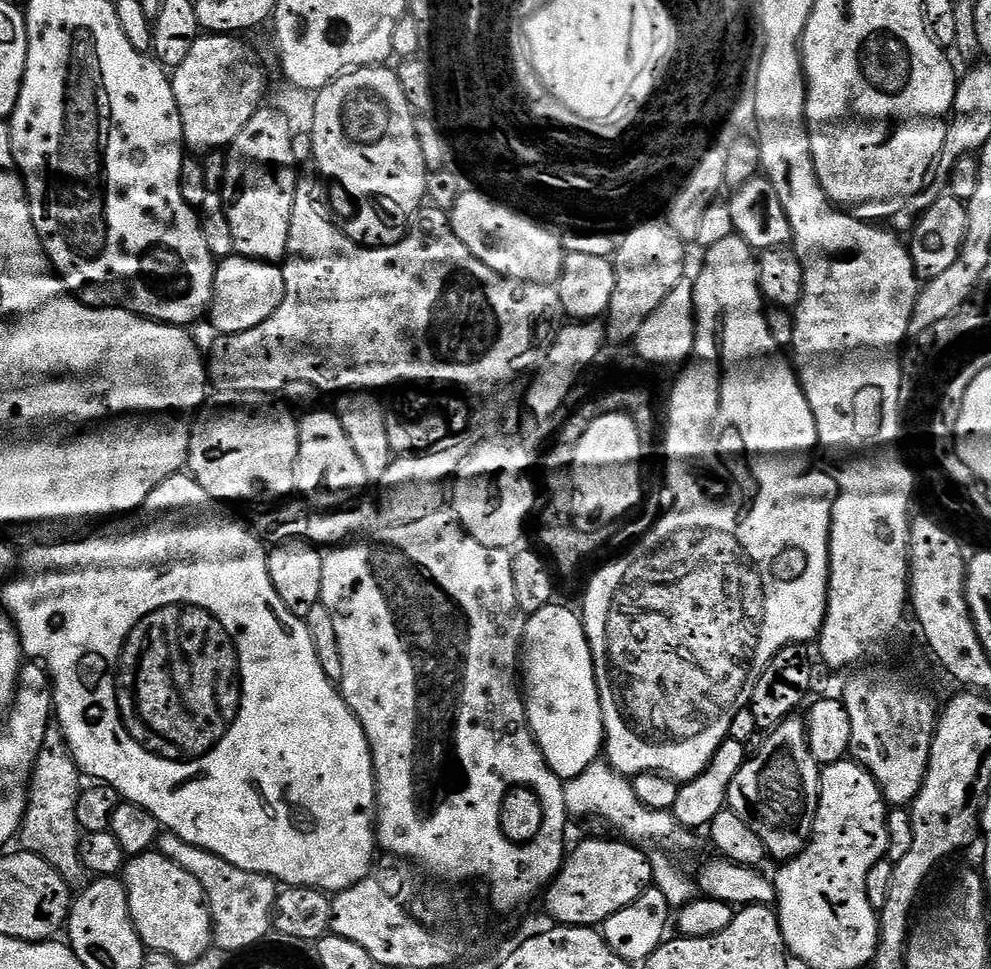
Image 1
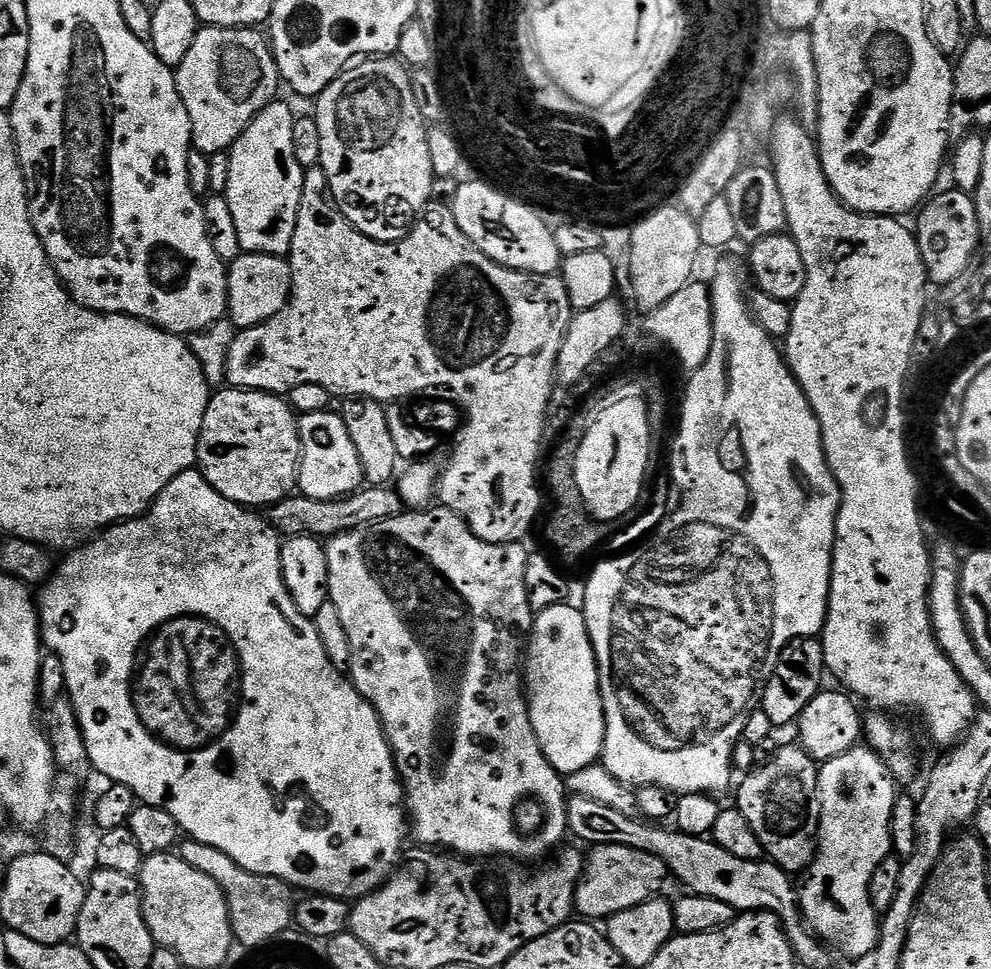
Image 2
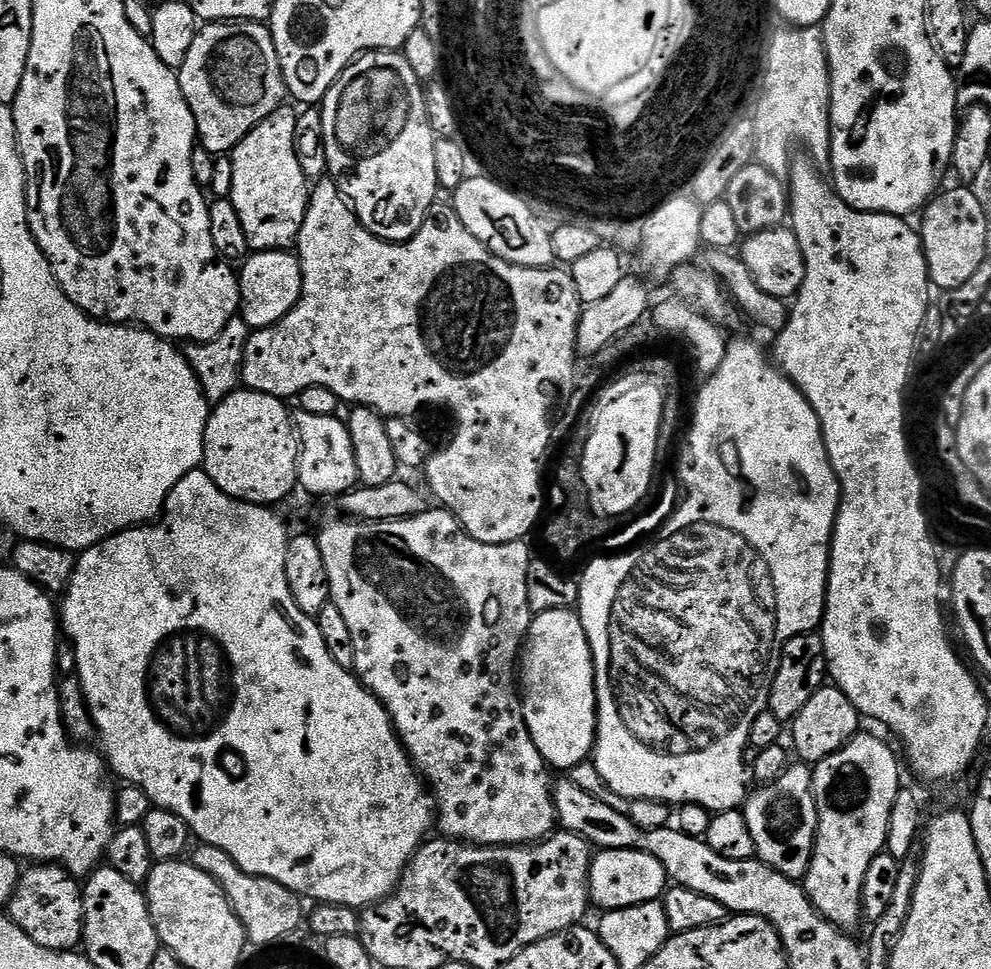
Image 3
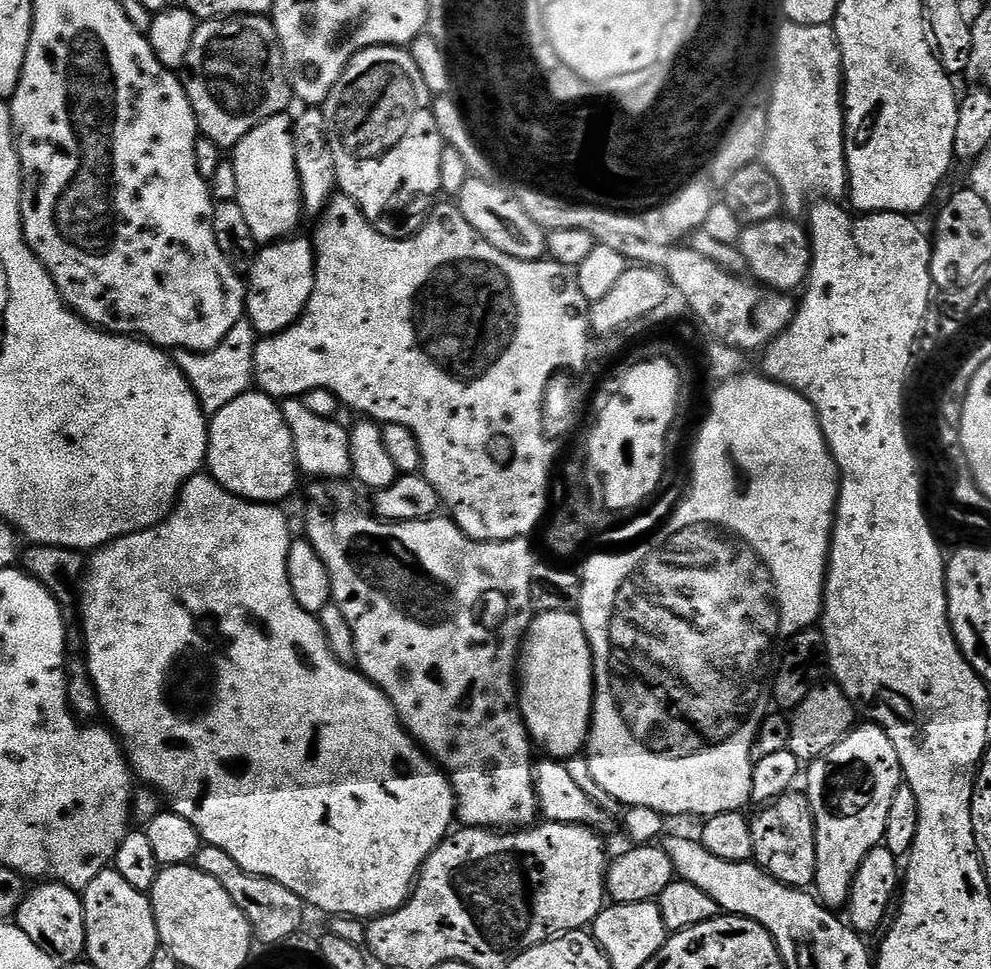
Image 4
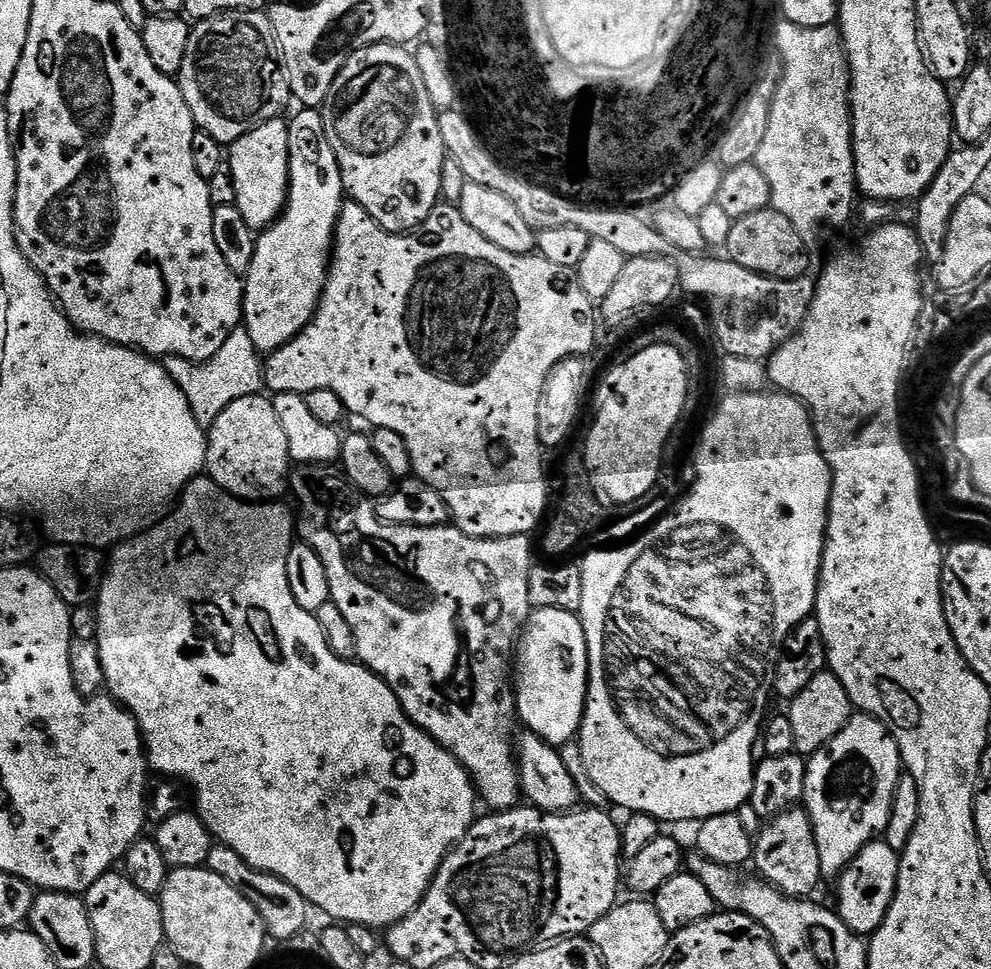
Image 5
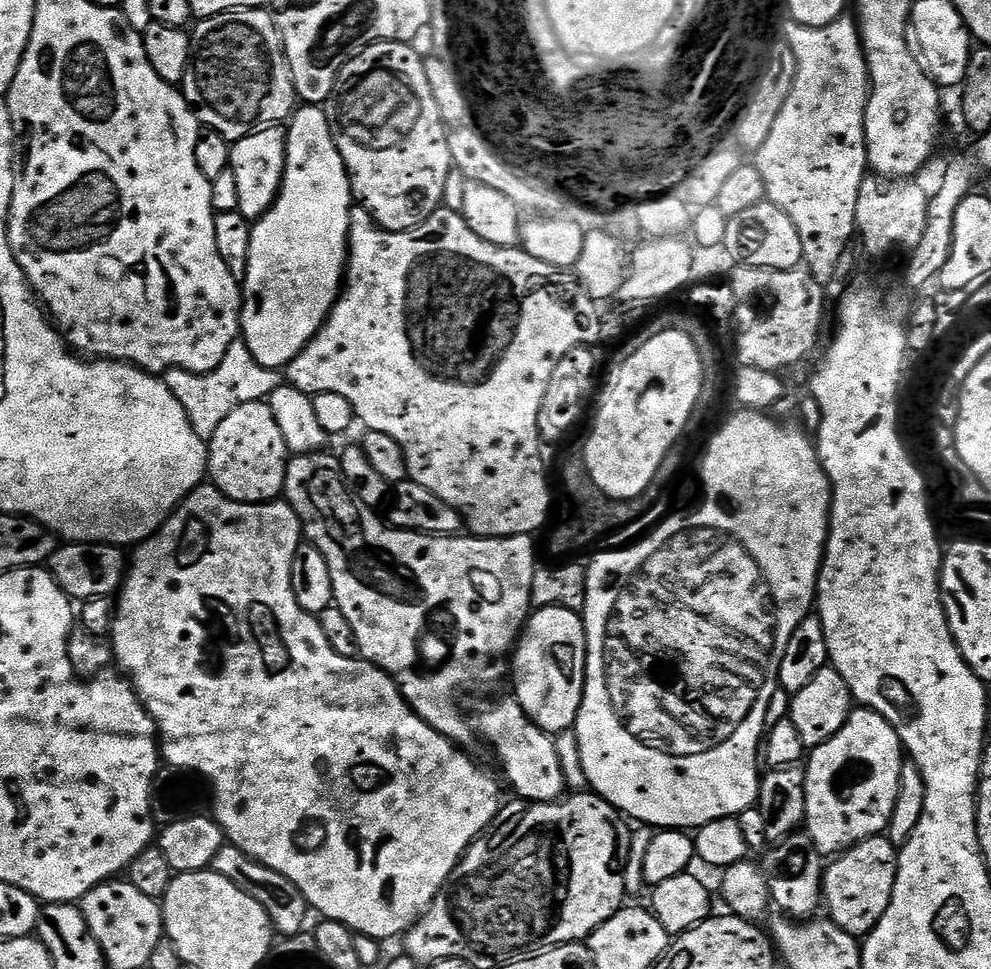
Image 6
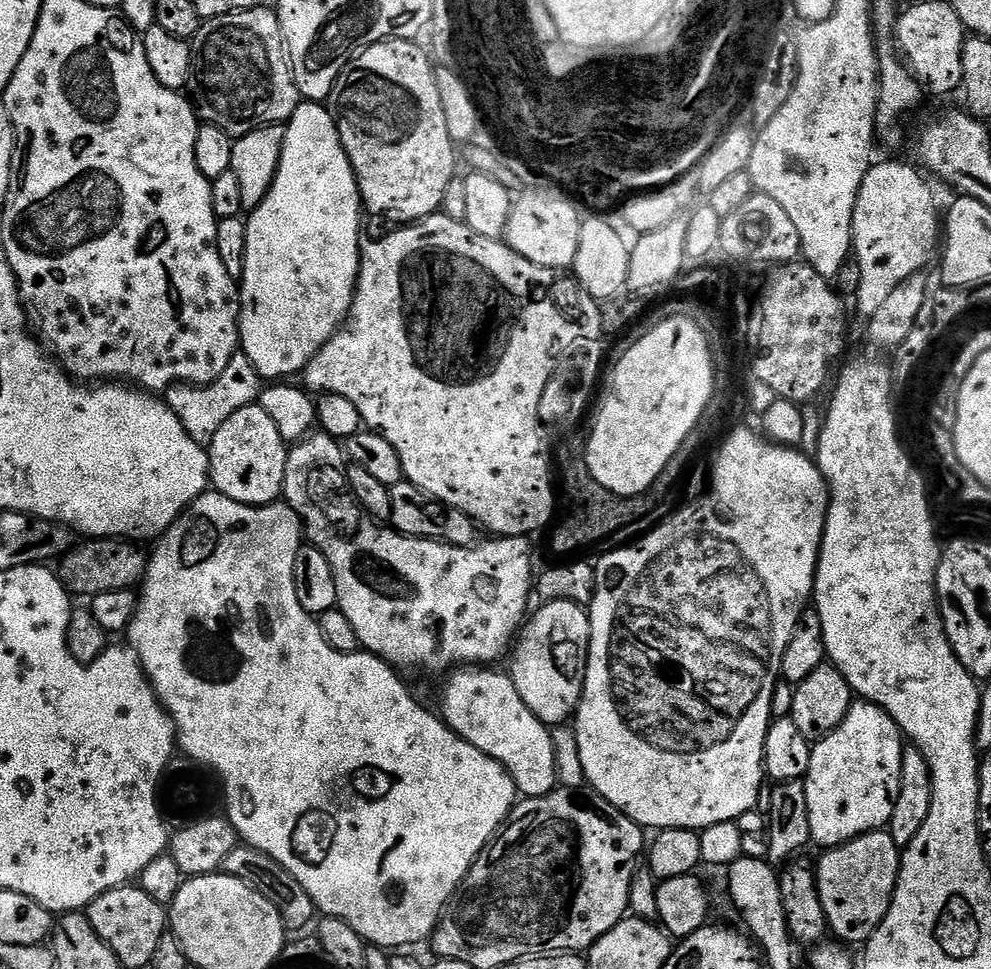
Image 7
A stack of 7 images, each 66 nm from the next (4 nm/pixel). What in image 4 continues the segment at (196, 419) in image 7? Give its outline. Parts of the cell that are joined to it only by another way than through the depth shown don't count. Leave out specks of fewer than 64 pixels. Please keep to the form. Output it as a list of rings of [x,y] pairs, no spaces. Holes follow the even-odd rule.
[[[244,317],[234,324],[233,329],[212,351],[190,352],[184,348],[175,348],[171,351],[172,360],[182,370],[191,388],[195,390],[200,408],[205,415],[215,415],[234,398],[240,397],[242,393],[251,389],[255,381],[253,358],[257,343],[257,330],[247,317]]]

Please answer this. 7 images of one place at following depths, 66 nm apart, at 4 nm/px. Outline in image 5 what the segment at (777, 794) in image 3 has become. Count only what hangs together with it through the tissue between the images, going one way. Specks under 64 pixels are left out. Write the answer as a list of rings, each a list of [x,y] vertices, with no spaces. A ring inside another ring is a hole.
[[[796,806],[775,819],[769,819],[754,840],[754,865],[761,877],[784,896],[808,898],[822,883],[822,862],[814,838],[812,820],[803,807]]]

